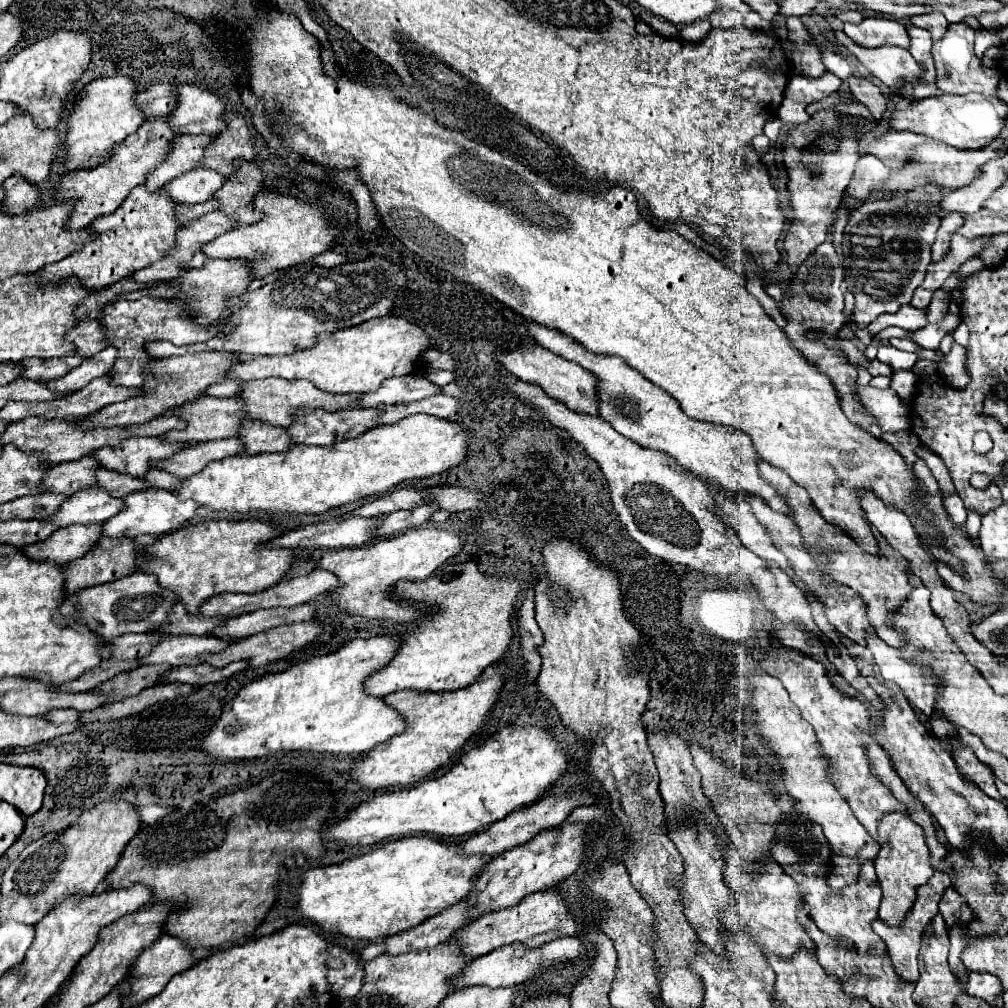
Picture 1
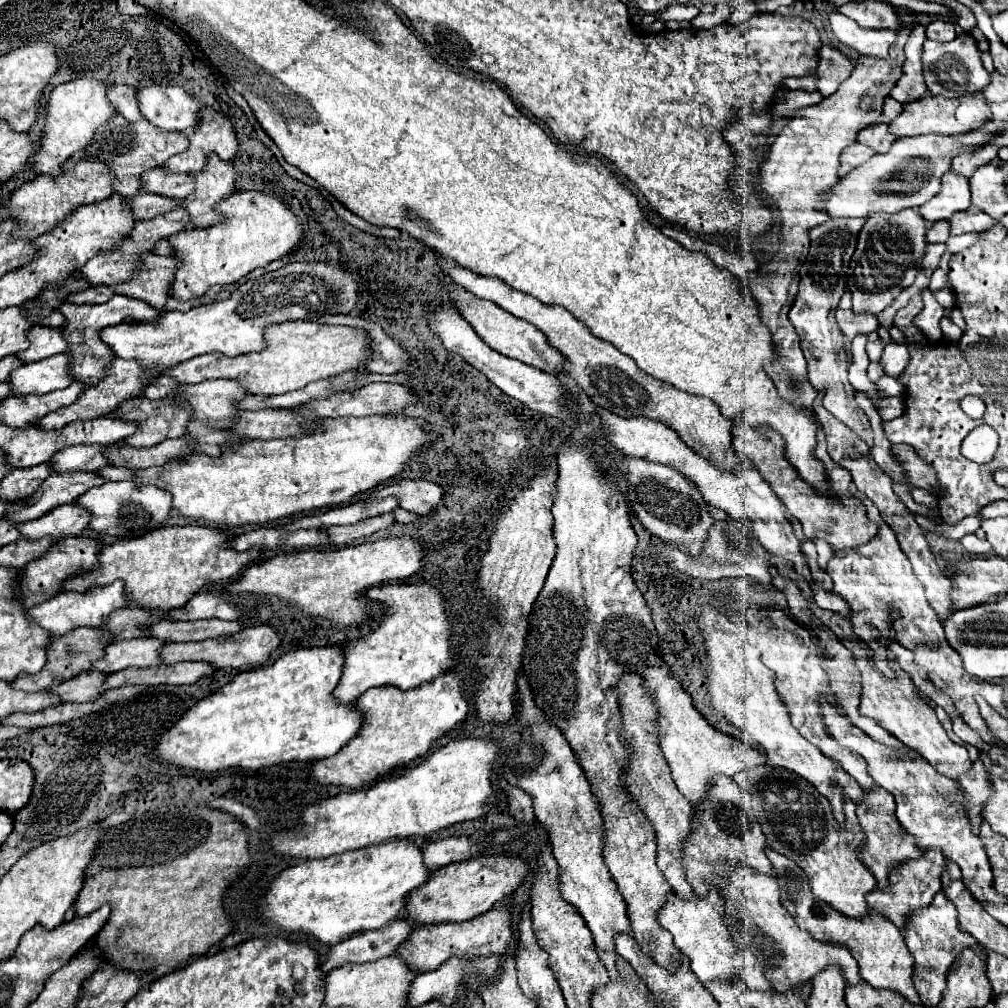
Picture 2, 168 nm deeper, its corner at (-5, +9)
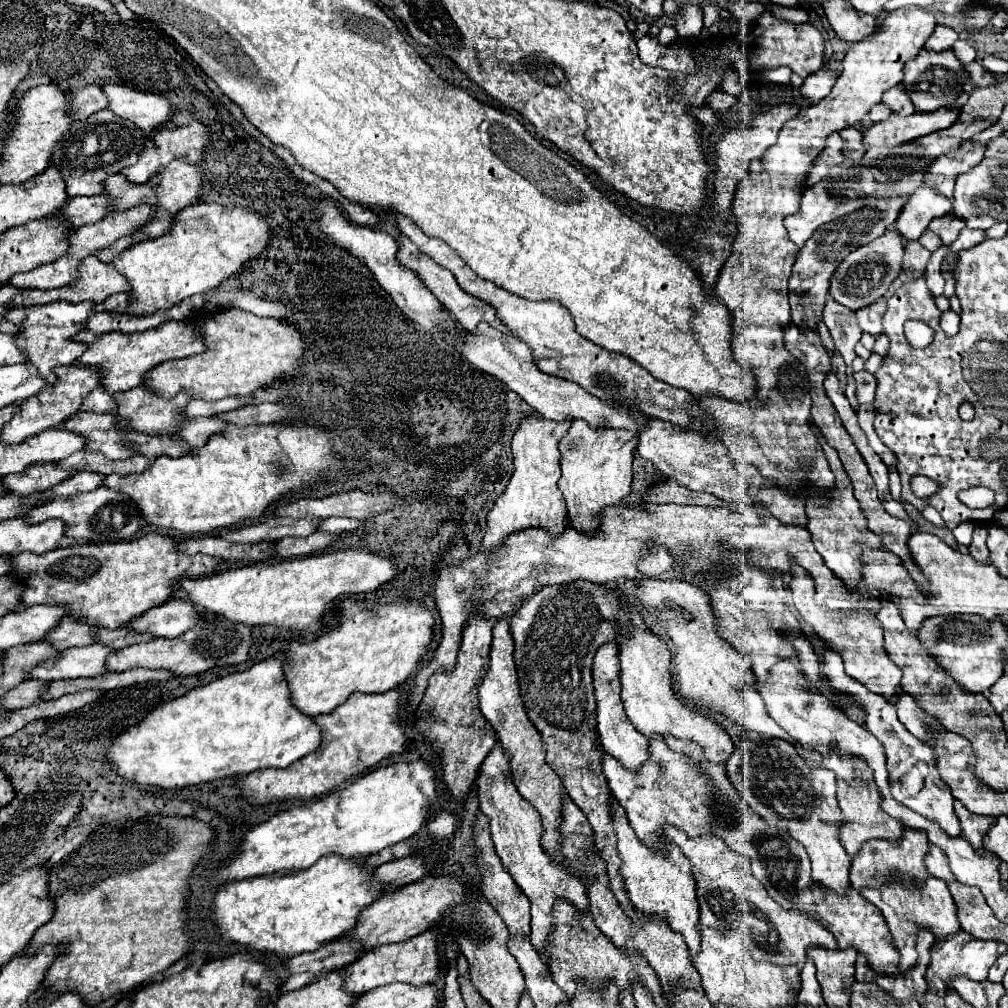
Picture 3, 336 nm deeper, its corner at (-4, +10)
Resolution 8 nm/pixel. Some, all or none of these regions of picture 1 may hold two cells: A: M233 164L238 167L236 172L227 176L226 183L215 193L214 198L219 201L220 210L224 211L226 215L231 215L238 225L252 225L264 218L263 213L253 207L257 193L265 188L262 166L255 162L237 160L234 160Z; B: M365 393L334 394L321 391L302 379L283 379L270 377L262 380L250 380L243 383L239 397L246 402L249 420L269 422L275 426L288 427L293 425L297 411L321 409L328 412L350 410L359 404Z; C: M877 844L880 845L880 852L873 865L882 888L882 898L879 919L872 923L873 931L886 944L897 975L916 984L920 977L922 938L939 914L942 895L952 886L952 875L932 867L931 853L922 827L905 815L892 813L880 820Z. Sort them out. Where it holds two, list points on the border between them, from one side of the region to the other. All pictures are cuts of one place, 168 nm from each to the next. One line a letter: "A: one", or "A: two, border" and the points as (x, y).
A: one
B: one
C: two, border (935, 869), (931, 877), (916, 890), (915, 901), (901, 924), (891, 925), (879, 919)

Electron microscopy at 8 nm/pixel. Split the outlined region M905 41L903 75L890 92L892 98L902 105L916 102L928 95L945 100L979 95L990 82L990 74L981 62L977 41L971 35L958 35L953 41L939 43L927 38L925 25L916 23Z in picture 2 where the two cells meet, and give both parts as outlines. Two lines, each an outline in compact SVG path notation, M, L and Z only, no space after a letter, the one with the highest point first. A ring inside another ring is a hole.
M916 23L912 33L905 40L906 61L902 69L903 75L898 80L898 84L892 89L892 92L890 92L892 98L902 105L916 102L930 95L924 82L921 63L923 45L926 40L928 40L926 26Z
M958 35L953 41L939 43L926 40L923 45L921 63L925 85L931 97L945 100L959 99L967 95L979 95L990 82L990 74L983 67L977 41L971 35Z

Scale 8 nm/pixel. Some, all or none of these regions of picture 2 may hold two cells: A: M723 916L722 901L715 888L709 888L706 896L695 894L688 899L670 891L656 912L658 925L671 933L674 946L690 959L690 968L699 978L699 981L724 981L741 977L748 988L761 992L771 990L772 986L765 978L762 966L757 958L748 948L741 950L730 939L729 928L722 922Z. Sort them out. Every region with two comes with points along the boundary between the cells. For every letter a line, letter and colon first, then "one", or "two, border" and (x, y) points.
A: one

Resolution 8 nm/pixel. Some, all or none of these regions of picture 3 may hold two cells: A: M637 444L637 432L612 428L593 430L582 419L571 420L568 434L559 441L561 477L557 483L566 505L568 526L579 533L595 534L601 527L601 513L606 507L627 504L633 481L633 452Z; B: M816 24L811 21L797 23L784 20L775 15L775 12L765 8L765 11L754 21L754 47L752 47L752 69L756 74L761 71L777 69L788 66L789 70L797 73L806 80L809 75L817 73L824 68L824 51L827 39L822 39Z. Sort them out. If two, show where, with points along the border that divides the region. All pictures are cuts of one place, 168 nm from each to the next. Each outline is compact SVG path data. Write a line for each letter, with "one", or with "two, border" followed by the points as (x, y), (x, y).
A: one
B: one

